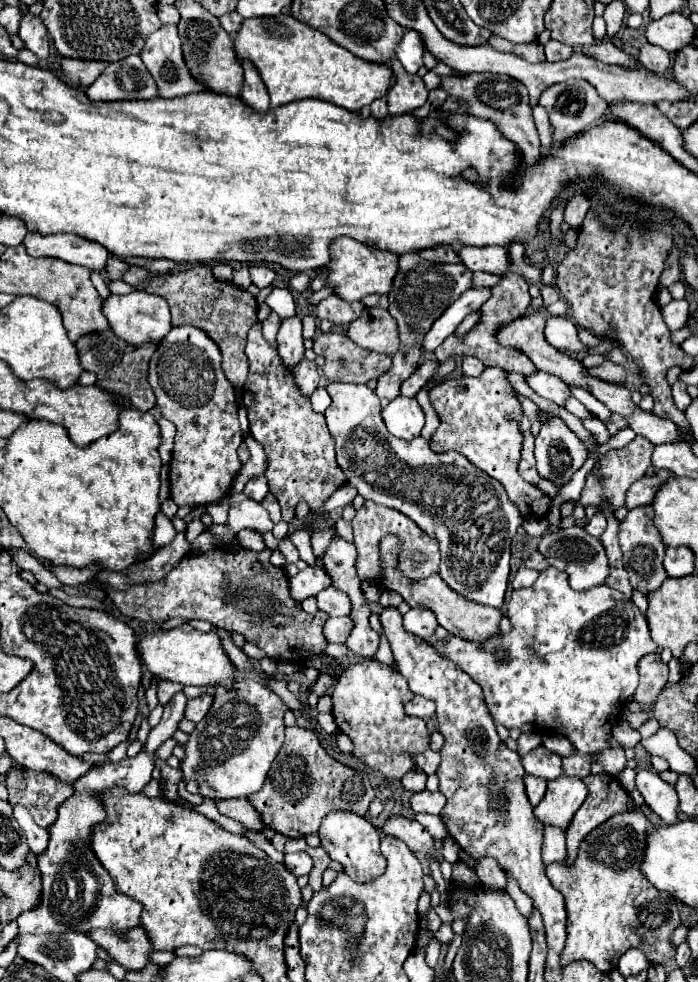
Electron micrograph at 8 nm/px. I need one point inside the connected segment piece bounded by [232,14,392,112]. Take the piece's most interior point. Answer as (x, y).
(296, 61)

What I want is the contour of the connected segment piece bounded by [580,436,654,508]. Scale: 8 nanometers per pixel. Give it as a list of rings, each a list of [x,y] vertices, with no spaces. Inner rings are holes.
[[[636,436],[628,446],[620,448],[620,450],[610,450],[602,456],[604,464],[600,464],[600,472],[590,472],[586,478],[586,486],[582,490],[580,496],[580,504],[582,506],[600,506],[600,496],[608,496],[608,500],[612,500],[612,504],[616,504],[616,508],[620,508],[626,500],[626,492],[628,488],[640,480],[648,468],[652,466],[652,452],[654,452],[654,444],[644,438],[644,436]]]

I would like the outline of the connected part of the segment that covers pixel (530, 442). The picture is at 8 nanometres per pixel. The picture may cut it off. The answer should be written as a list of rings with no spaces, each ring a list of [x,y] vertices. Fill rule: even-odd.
[[[524,416],[520,420],[520,428],[524,432],[524,446],[522,446],[522,460],[520,460],[520,474],[524,480],[534,482],[540,478],[536,472],[536,458],[534,458],[534,436],[530,432],[530,420]]]

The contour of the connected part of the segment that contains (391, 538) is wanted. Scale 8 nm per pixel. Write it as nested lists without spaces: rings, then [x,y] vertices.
[[[388,534],[382,538],[380,542],[380,566],[382,566],[382,586],[386,590],[394,590],[398,592],[412,608],[416,606],[426,606],[432,608],[436,612],[438,624],[444,626],[450,634],[460,636],[464,640],[472,640],[472,642],[484,642],[490,640],[492,636],[500,636],[500,610],[492,608],[492,606],[484,606],[484,604],[476,604],[472,600],[466,600],[464,596],[460,596],[458,592],[454,592],[452,588],[448,588],[448,584],[440,578],[440,574],[428,576],[424,580],[410,580],[400,568],[398,568],[398,556],[402,550],[404,542],[396,536],[396,534]]]

